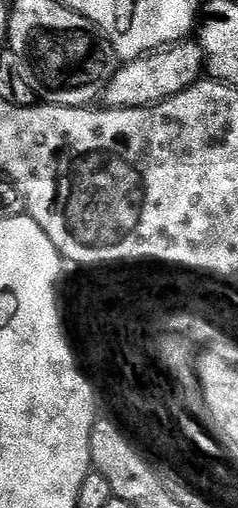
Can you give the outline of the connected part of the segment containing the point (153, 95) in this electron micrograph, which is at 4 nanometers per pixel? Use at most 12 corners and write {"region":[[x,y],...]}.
{"region":[[198,42],[116,66],[101,99],[151,107],[200,82]]}

